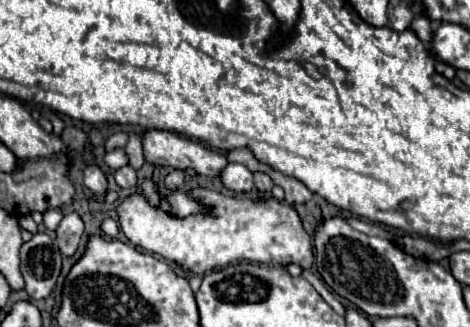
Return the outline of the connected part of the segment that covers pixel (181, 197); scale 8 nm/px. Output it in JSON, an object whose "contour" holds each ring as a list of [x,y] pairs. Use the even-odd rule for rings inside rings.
{"contour":[[[172,191],[172,193],[166,193],[166,199],[170,201],[172,205],[172,215],[176,217],[188,217],[192,213],[198,213],[202,211],[202,207],[198,205],[198,201],[194,201],[186,191]]]}

